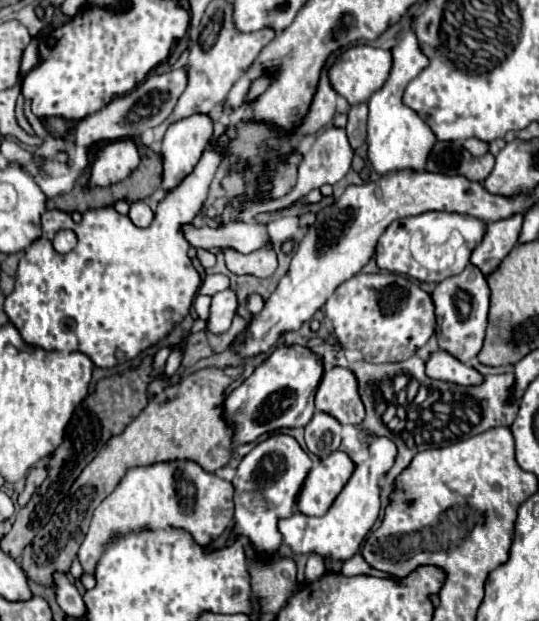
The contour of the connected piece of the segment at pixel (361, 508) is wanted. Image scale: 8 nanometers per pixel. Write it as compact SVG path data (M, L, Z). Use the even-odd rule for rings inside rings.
M377 436L367 448L369 458L361 464L355 464L355 470L349 478L349 482L343 486L341 494L335 498L333 506L323 514L321 518L305 516L299 510L295 510L289 518L279 520L279 532L283 540L291 546L295 554L311 554L317 552L321 556L331 556L333 560L347 560L351 558L367 538L369 530L379 518L381 510L381 486L379 480L391 470L397 458L397 446L385 438Z

